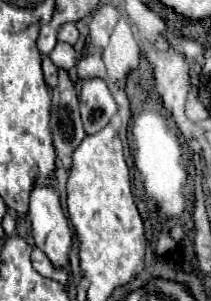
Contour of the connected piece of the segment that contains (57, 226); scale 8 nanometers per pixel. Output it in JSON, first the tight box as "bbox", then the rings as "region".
{"bbox":[30,185,72,265],"region":[[[34,185],[30,193],[32,237],[36,247],[40,247],[54,265],[68,265],[68,251],[72,243],[72,231],[68,219],[62,213],[58,193],[52,185]]]}

